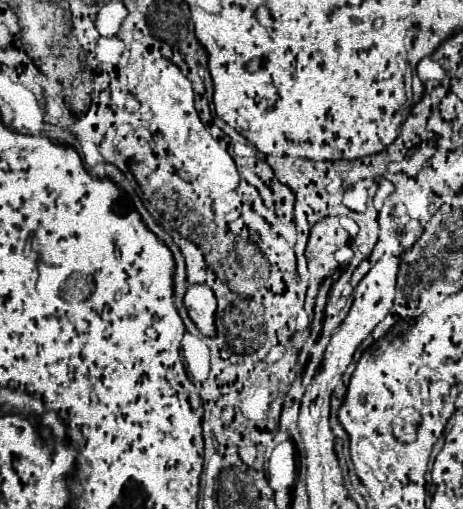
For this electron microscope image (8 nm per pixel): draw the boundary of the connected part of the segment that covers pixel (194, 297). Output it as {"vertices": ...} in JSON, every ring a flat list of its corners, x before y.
{"vertices":[[194,284,186,290,182,296,182,304,188,312,188,318,202,334,214,334,214,322,212,322,212,308,216,304,216,298,212,290,204,284]]}

